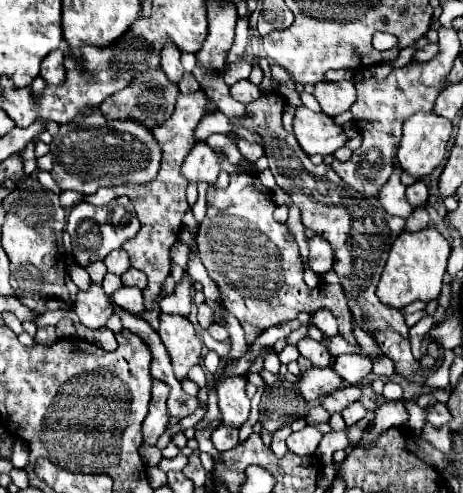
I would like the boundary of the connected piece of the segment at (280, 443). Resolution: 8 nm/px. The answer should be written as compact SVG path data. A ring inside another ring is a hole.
M284 425L284 427L280 427L274 435L272 435L272 445L270 445L270 449L276 453L276 457L282 457L286 451L288 451L288 447L286 447L286 437L292 433L292 429L288 427L288 425Z

